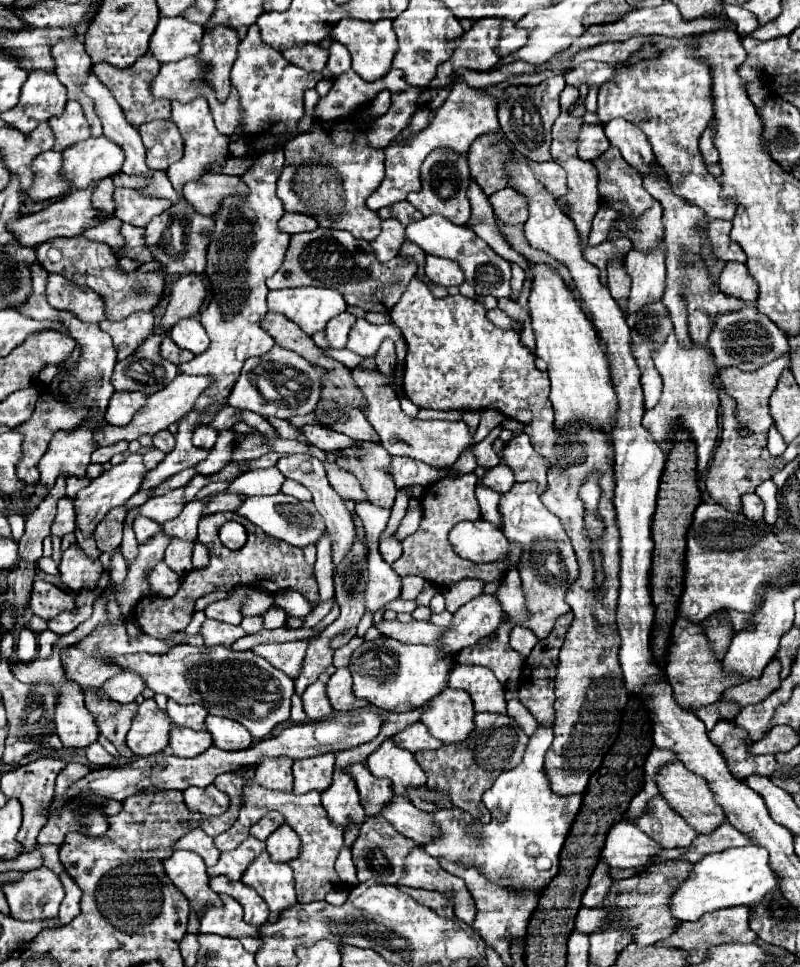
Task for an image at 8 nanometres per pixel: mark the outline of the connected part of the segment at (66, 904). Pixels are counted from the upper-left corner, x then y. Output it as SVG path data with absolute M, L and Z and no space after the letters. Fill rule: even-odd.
M66 872L60 874L60 882L62 882L64 890L66 890L66 896L64 896L62 904L60 904L60 916L58 918L60 918L60 924L68 924L68 922L72 922L80 914L78 902L80 902L82 892L80 892L76 882Z

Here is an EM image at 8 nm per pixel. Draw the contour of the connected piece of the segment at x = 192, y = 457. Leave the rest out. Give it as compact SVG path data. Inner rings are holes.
M226 398L216 402L216 404L210 404L206 408L206 412L188 412L188 416L184 416L184 420L180 420L180 430L176 432L176 448L164 458L162 464L158 464L158 468L154 468L152 472L148 472L144 476L144 482L140 484L140 492L146 492L150 490L150 482L164 482L166 476L172 476L184 469L194 467L202 460L206 459L212 449L209 451L202 451L200 448L194 448L192 446L192 432L196 428L196 422L200 416L208 414L208 412L214 412L218 408L222 408L226 404Z

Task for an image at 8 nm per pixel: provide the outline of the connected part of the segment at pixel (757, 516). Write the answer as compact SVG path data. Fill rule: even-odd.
M756 494L744 496L742 504L744 504L744 510L742 510L744 516L748 516L750 520L756 520L756 522L764 520L764 504L762 504L762 500Z

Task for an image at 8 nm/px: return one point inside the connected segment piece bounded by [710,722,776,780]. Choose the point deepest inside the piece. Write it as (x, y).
(733, 741)

